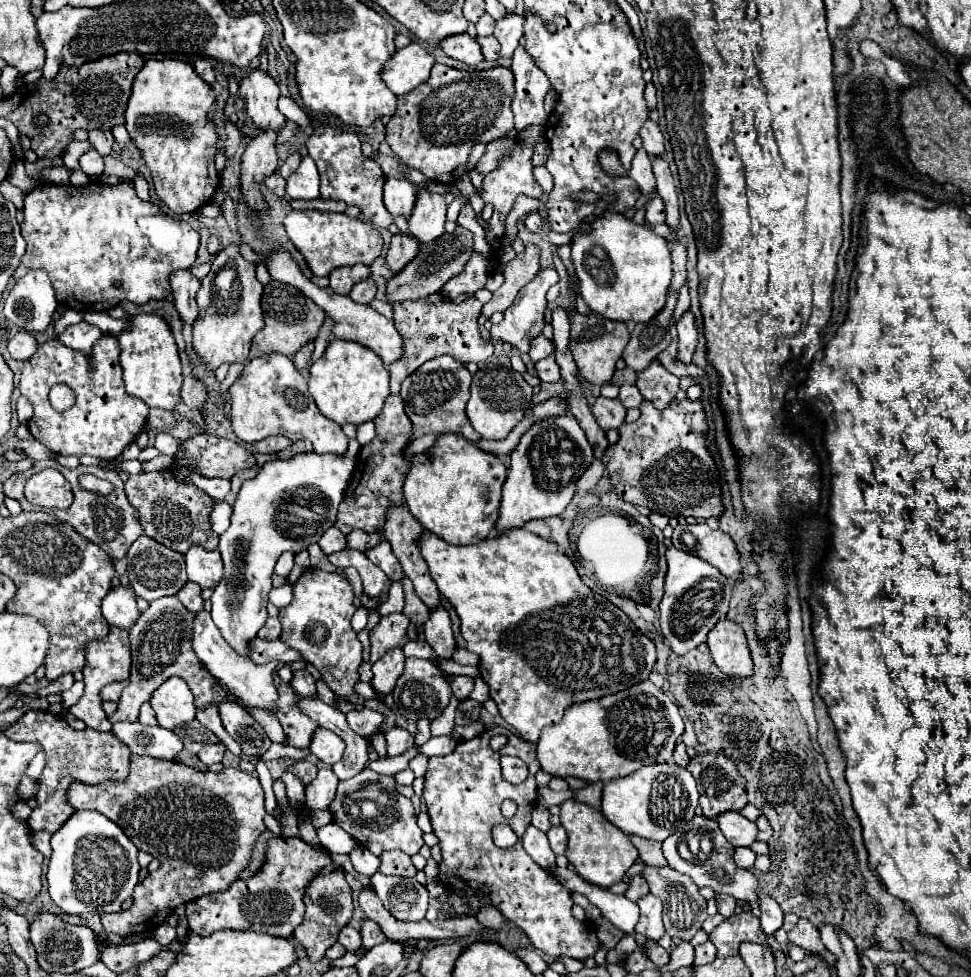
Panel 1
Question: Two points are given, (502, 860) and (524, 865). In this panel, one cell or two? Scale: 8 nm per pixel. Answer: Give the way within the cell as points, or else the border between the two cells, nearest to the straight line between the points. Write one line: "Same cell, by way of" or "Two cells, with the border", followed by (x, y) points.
Same cell, by way of (513, 857)

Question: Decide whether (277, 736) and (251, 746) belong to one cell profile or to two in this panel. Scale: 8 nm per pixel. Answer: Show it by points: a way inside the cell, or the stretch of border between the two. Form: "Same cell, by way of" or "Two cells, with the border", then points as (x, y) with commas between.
Two cells, with the border (225, 700), (234, 701), (242, 708), (245, 708), (249, 715), (262, 727), (262, 730), (265, 730), (267, 737), (271, 739), (272, 743)

